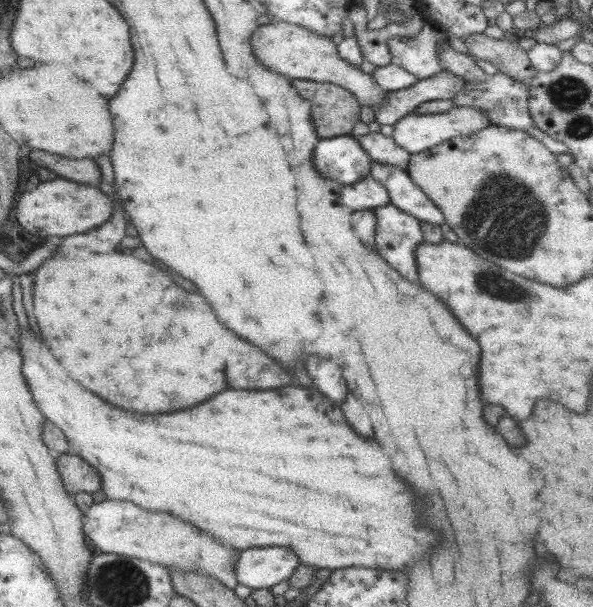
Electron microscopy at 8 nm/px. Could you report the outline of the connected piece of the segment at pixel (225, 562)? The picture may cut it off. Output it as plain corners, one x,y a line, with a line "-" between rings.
105,498
92,504
83,514
81,530
88,545
102,553
140,558
163,565
166,569
178,568
208,574
231,590
238,584
232,566
239,550
216,543
210,535
192,529
192,525
176,517
148,513
132,502

